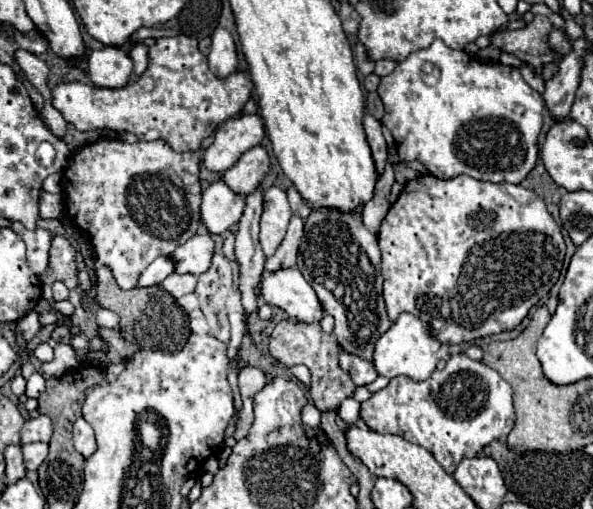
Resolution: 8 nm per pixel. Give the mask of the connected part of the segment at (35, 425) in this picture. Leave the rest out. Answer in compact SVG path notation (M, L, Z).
M38 415L36 419L28 419L20 431L22 443L34 443L34 441L50 441L52 437L52 423L46 415Z

